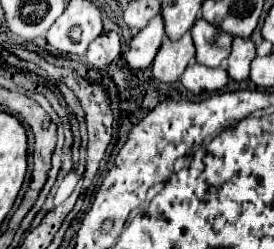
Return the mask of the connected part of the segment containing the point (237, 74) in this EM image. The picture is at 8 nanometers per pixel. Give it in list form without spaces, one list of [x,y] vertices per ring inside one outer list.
[[[233,39],[231,55],[227,59],[227,73],[233,81],[249,77],[249,63],[255,59],[255,45],[251,39]]]

